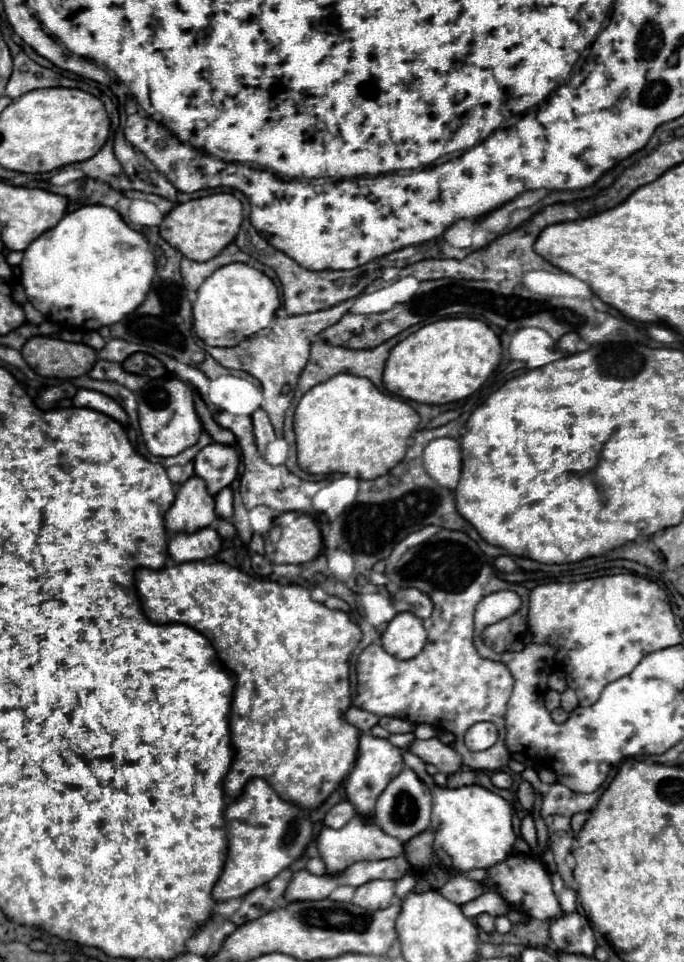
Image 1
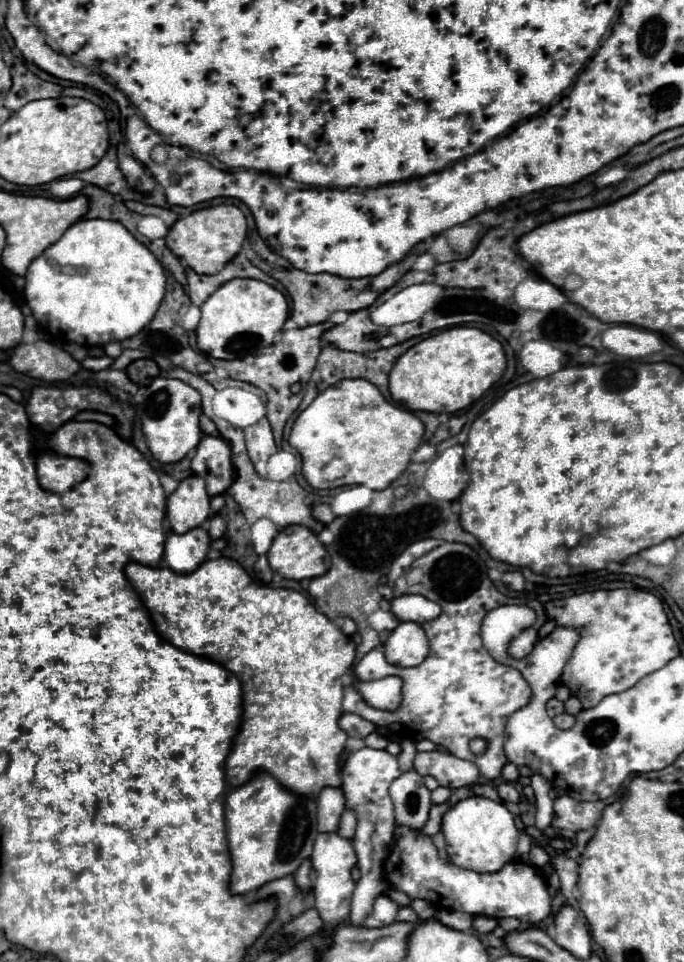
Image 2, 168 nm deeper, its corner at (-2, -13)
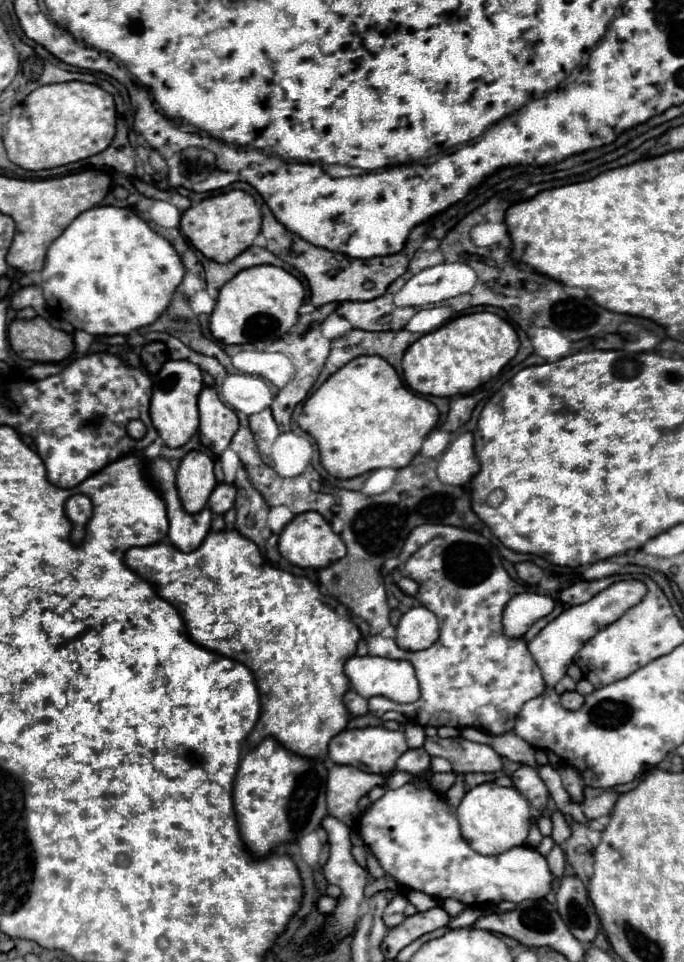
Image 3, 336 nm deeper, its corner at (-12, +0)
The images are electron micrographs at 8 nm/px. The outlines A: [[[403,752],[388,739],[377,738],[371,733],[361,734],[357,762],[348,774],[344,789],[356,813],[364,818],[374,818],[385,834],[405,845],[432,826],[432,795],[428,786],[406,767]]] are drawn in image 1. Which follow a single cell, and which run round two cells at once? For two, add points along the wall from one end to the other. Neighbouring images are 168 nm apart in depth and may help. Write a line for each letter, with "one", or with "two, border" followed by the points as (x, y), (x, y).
A: two, border (406, 767), (377, 797), (374, 804), (373, 817)

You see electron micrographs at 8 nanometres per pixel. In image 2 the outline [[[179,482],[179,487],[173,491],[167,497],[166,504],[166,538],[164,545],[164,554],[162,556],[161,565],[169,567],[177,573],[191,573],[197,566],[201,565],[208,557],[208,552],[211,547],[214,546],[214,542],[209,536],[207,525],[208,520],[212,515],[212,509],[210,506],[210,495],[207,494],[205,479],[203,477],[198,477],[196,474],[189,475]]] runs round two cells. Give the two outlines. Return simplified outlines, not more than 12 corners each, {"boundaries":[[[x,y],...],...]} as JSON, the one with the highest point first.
{"boundaries":[[[203,477],[178,482],[167,497],[166,529],[207,525],[212,509]],[[206,526],[167,530],[161,565],[191,573],[213,546]]]}

